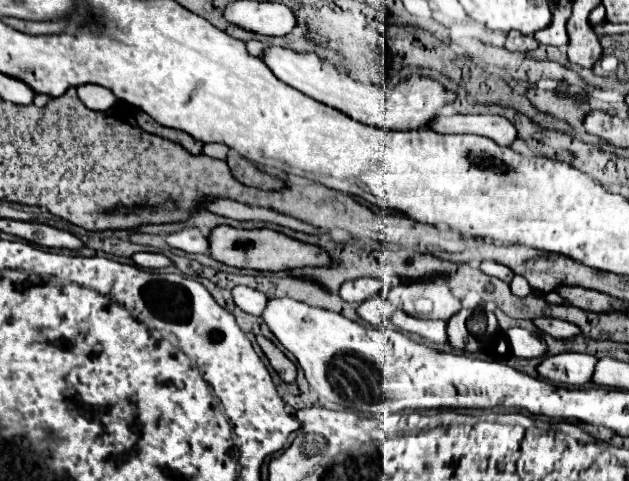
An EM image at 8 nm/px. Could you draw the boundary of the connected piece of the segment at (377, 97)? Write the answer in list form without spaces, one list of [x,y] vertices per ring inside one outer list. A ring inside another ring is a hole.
[[[268,46],[262,52],[264,64],[278,76],[284,84],[324,102],[332,108],[346,112],[362,124],[372,124],[386,130],[420,130],[426,128],[438,114],[440,108],[452,104],[456,94],[446,90],[438,80],[422,74],[412,74],[400,80],[394,88],[384,88],[368,82],[354,80],[350,74],[340,72],[334,64],[328,64],[316,52],[296,52],[282,46]]]

